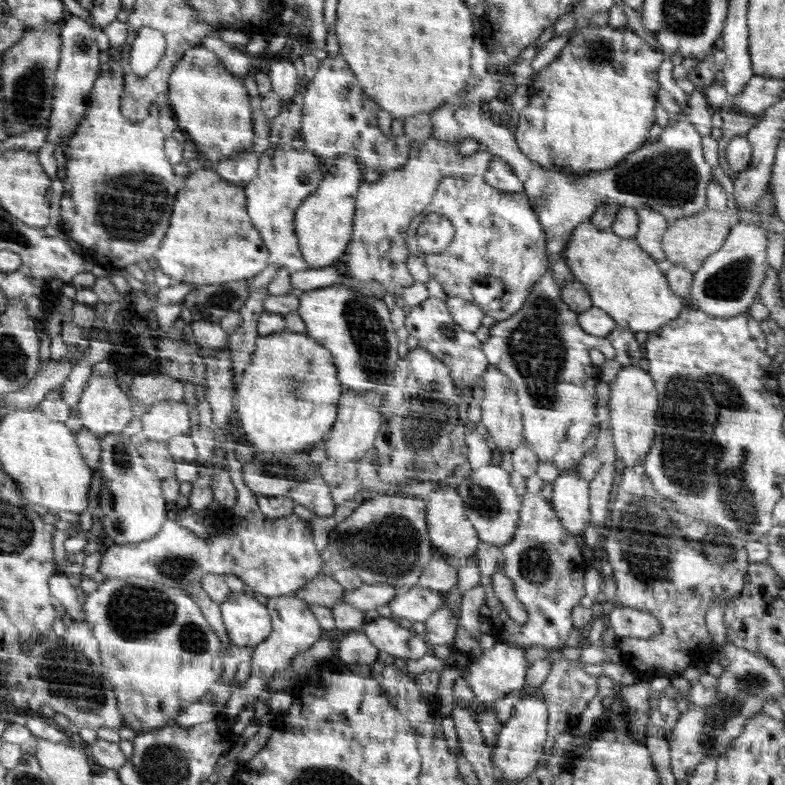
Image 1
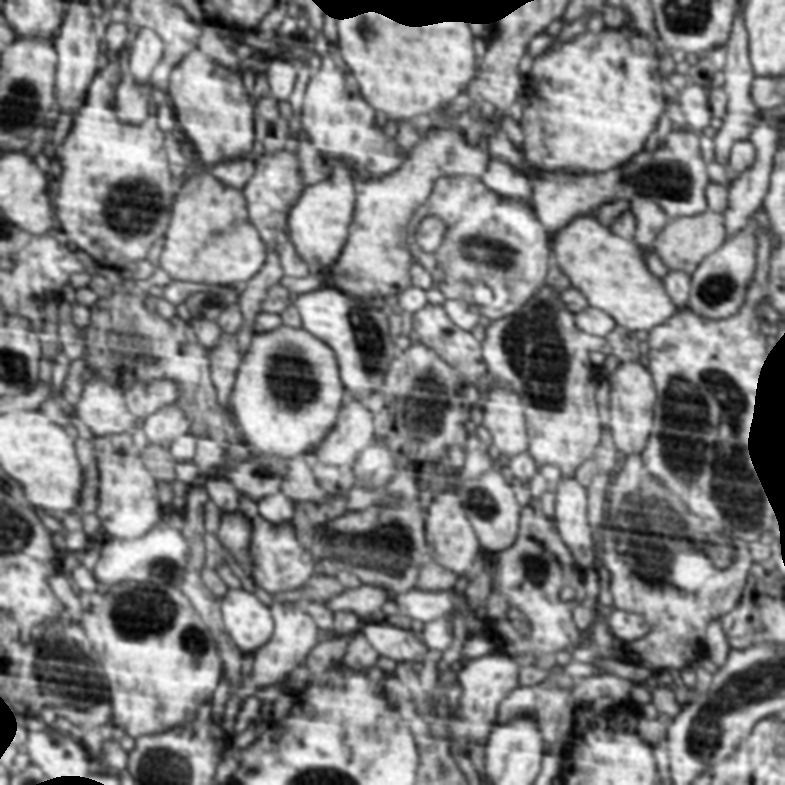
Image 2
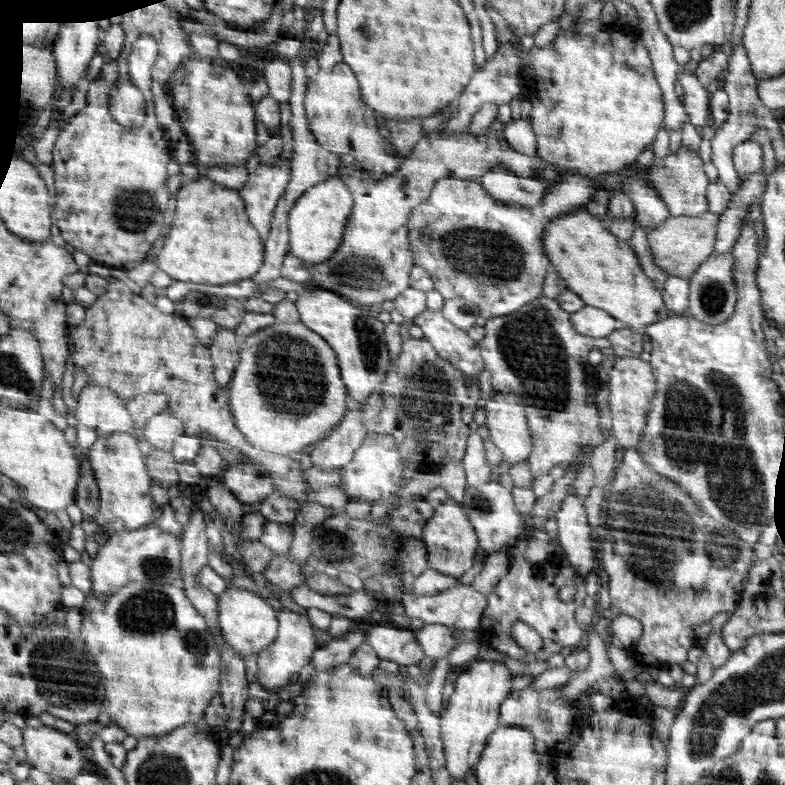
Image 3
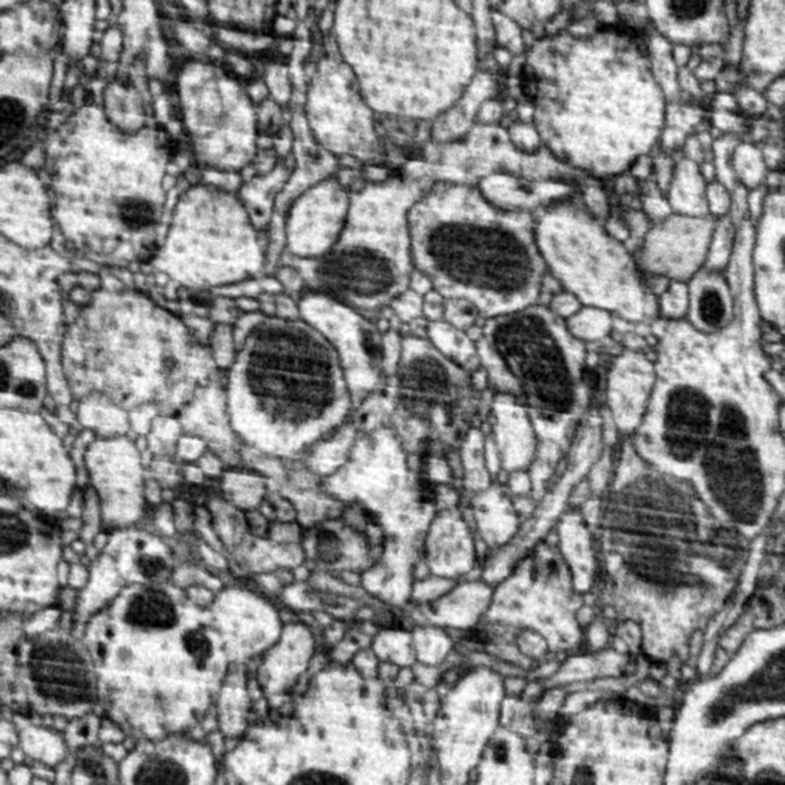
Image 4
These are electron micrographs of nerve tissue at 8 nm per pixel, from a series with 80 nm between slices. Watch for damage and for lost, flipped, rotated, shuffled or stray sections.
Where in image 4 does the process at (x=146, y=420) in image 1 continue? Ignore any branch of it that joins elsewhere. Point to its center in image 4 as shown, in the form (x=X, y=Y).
(x=164, y=431)

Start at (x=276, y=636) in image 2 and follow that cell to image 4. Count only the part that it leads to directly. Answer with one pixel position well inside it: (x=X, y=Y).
(x=291, y=656)

